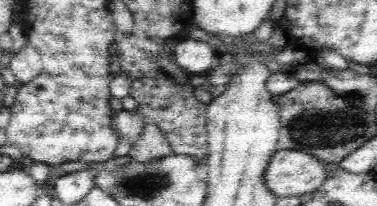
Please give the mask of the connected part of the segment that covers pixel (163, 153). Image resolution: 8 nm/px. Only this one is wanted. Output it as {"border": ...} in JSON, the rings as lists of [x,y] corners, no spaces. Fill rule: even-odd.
{"border":[[[148,117],[145,118],[145,133],[137,149],[131,149],[128,155],[133,163],[153,163],[169,157],[172,149],[161,130]]]}

